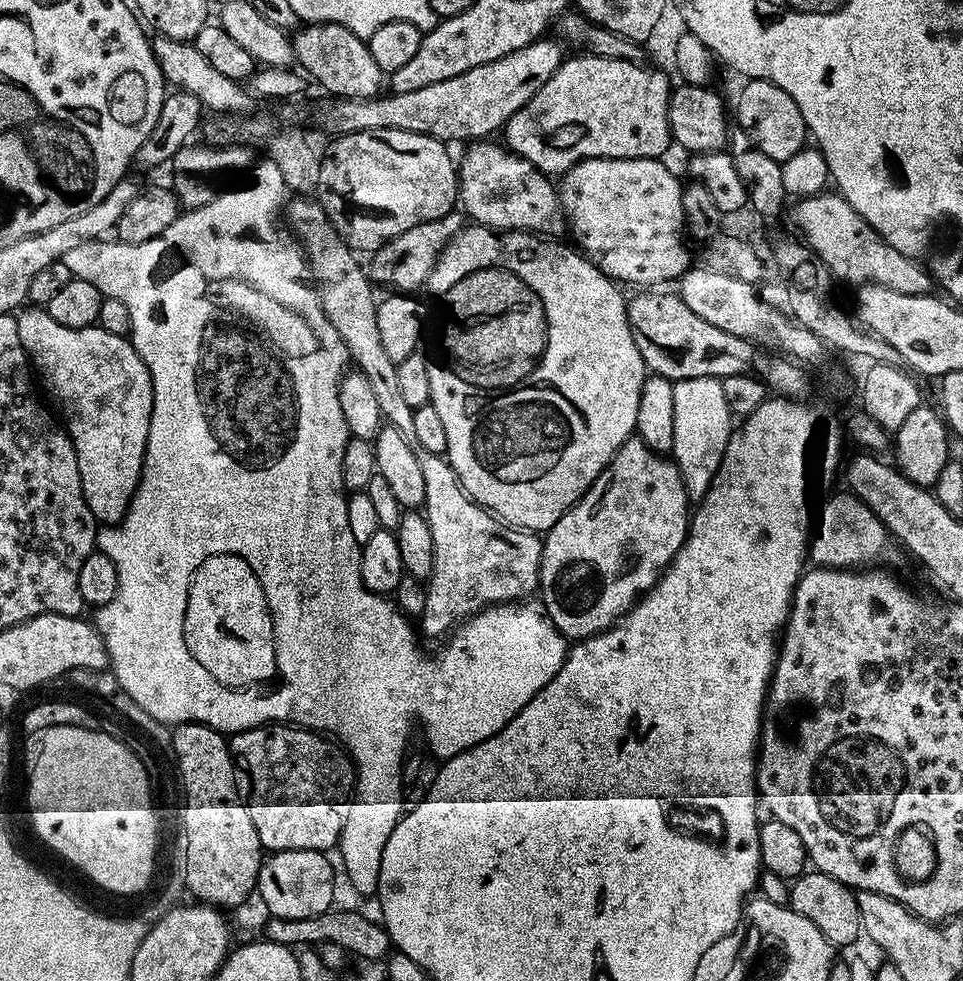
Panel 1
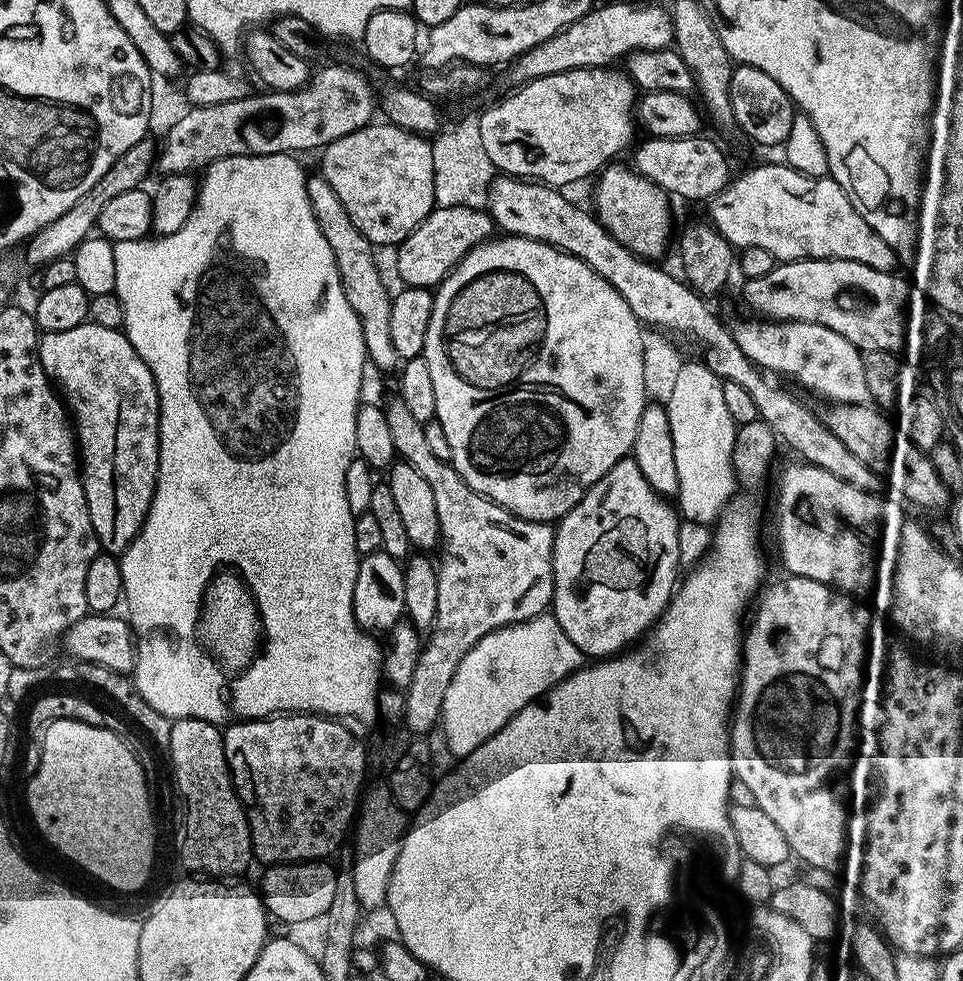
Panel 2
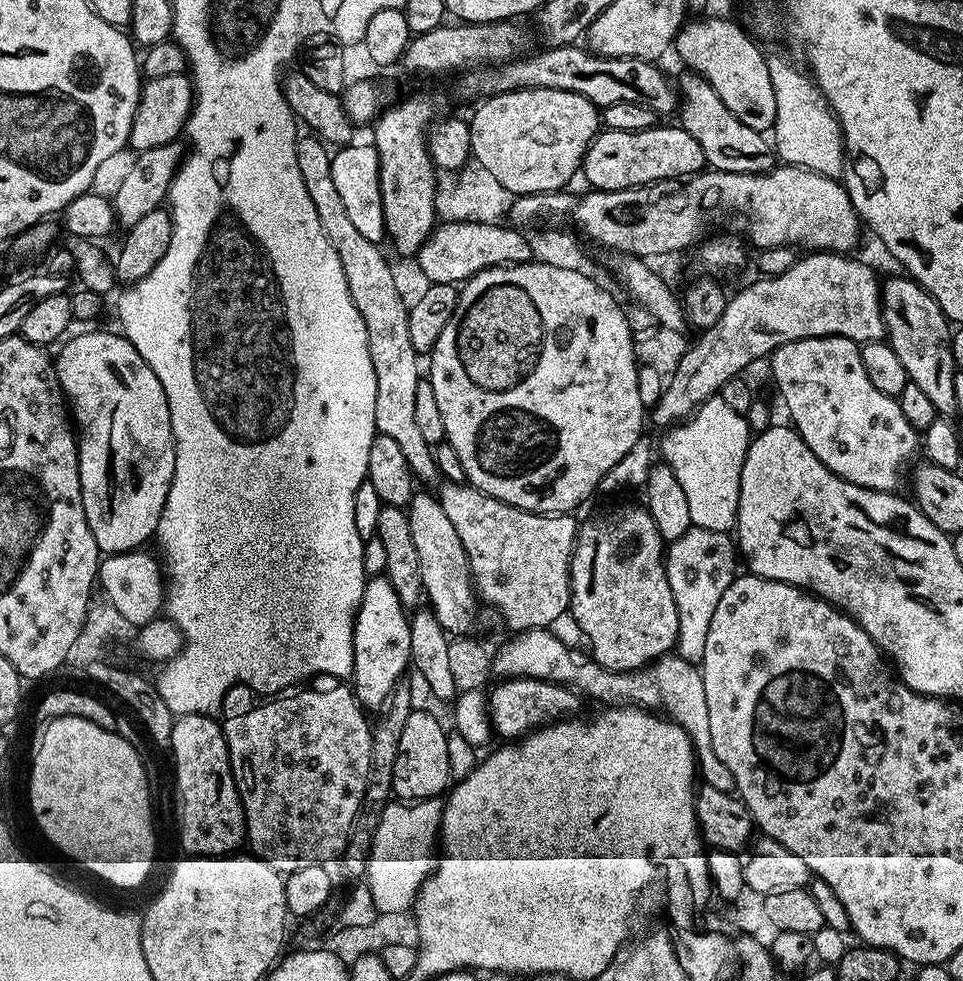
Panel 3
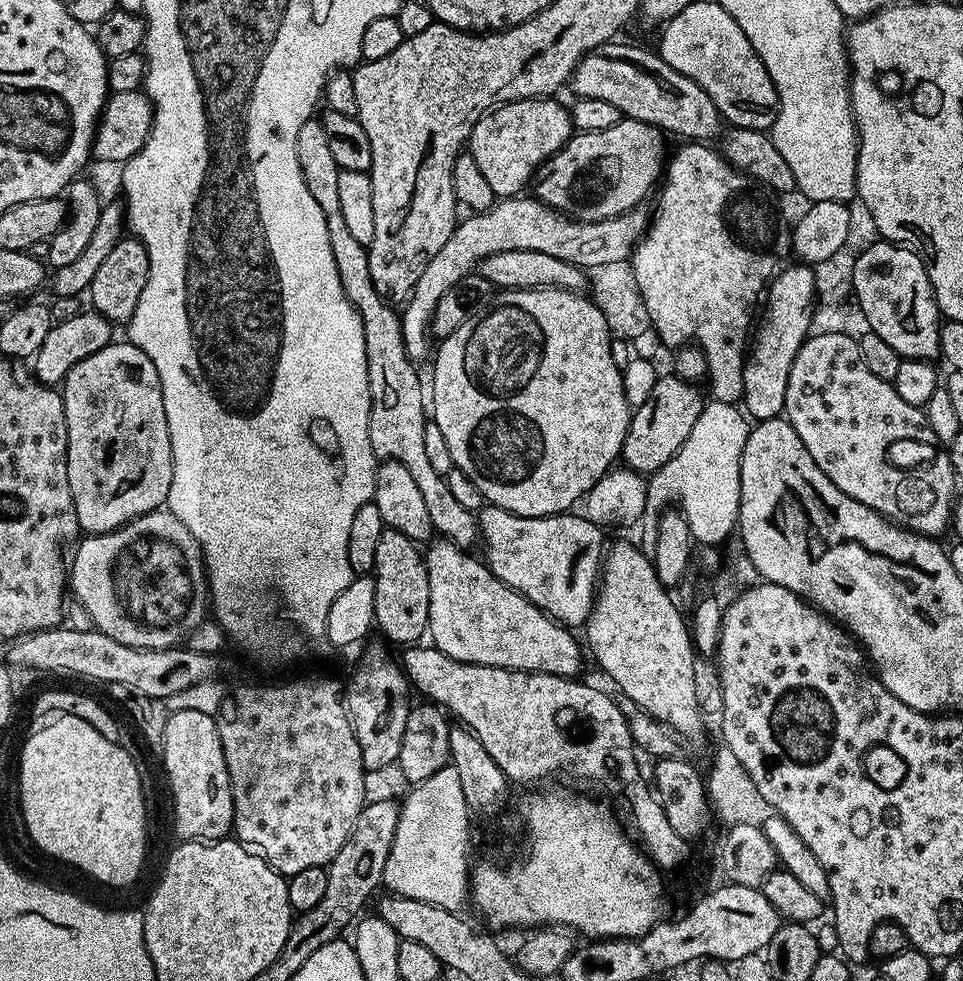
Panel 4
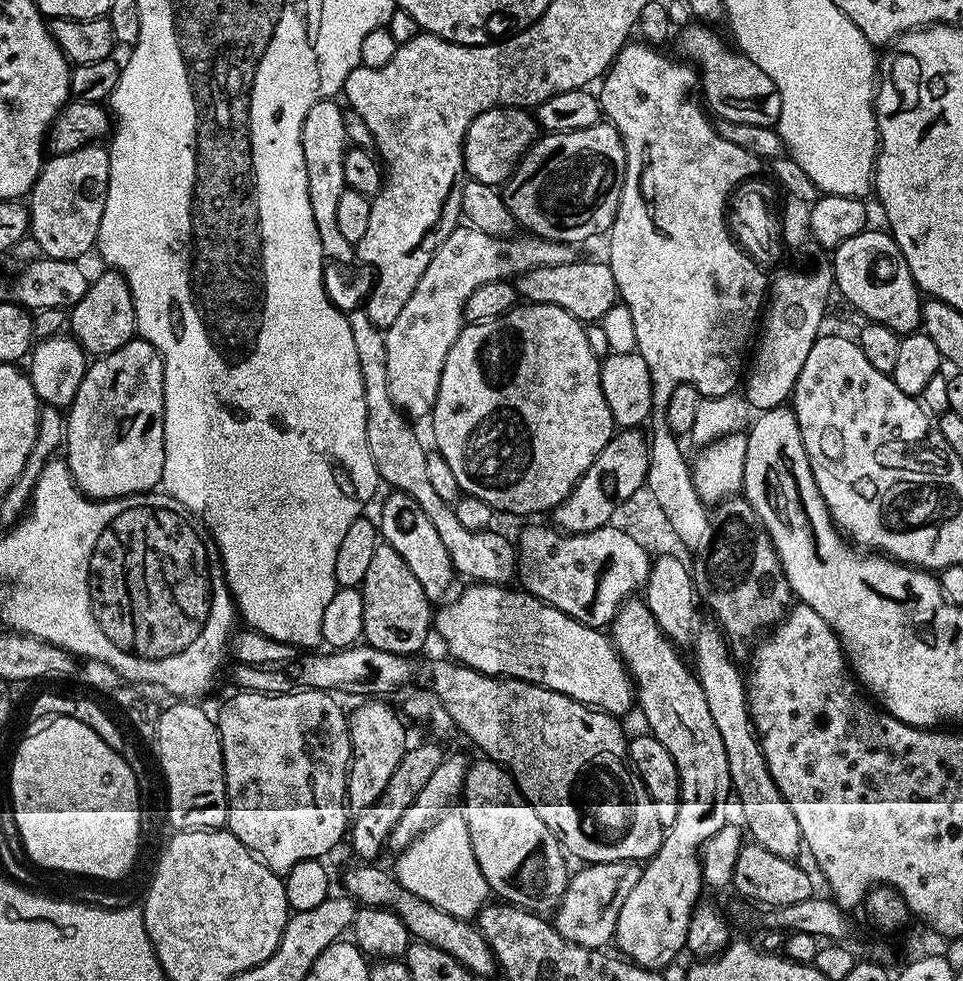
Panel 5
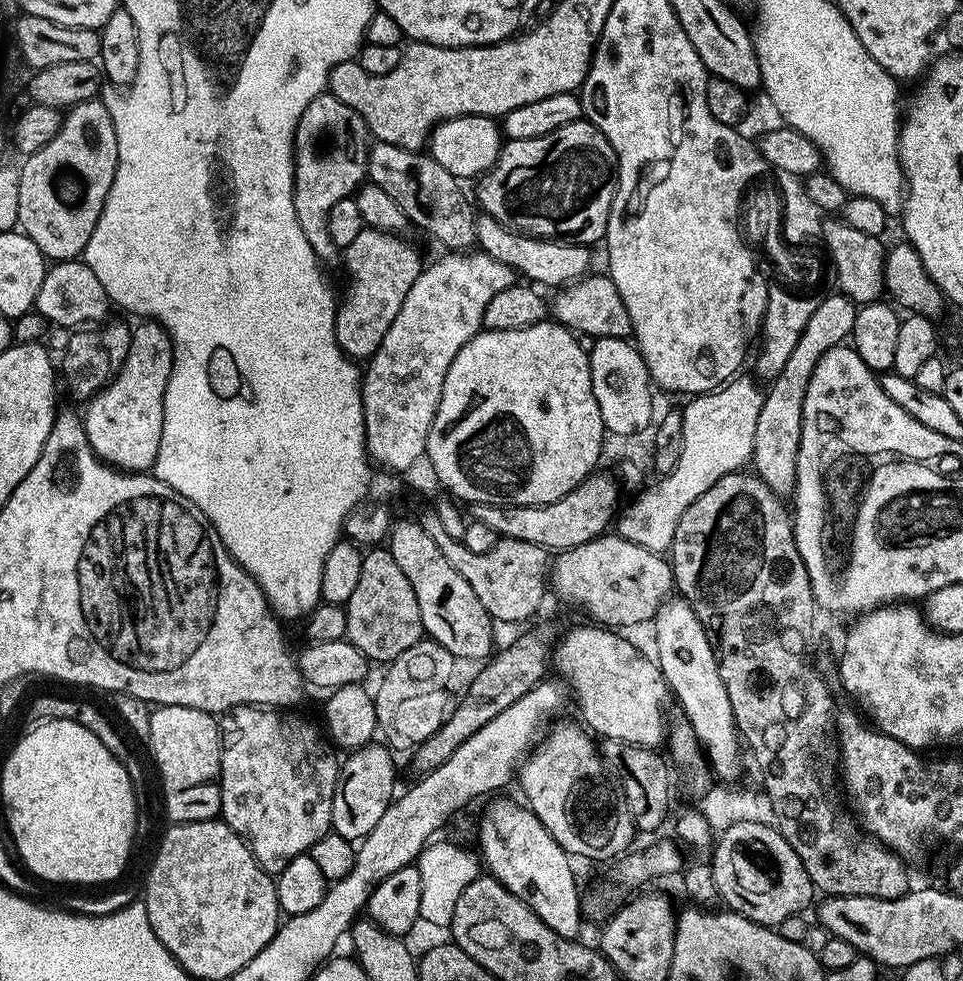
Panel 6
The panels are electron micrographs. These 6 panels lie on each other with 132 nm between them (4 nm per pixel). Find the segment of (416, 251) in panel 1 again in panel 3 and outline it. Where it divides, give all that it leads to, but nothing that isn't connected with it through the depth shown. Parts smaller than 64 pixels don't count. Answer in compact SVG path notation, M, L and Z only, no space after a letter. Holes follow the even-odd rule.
M450 221L437 223L432 233L426 238L426 242L420 248L418 261L420 260L420 272L425 276L425 281L434 284L455 284L467 282L472 276L477 276L487 268L500 268L504 264L527 264L533 259L530 243L526 235L519 227L507 226L503 223L483 224L482 222Z

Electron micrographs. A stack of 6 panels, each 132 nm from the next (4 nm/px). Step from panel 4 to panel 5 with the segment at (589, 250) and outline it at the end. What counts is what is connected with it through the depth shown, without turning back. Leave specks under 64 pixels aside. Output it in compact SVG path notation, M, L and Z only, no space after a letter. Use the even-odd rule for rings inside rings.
M458 226L438 246L434 258L430 258L430 266L426 266L426 274L418 278L418 286L414 286L414 294L410 294L406 306L398 314L394 326L390 326L384 332L386 342L386 378L390 386L390 398L394 398L396 407L409 418L415 416L427 417L432 411L438 398L438 386L442 378L442 370L446 362L446 354L450 354L450 346L458 338L460 329L464 327L464 307L470 294L478 290L478 286L486 286L486 282L498 282L499 280L512 280L524 272L534 270L538 266L558 266L568 264L577 259L578 252L573 245L559 244L553 240L547 240L541 236L531 234L513 234L510 236L491 236L482 234L482 230Z

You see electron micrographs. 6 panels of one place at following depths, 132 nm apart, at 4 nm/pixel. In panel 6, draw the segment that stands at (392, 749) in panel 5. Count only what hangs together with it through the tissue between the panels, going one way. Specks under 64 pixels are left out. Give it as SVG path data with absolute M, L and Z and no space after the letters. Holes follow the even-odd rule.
M380 742L364 744L345 756L348 757L343 757L340 776L336 779L331 831L347 840L359 842L366 834L370 834L370 830L374 830L374 826L382 819L382 814L386 814L386 810L392 805L397 791L396 764L392 761L392 748Z

